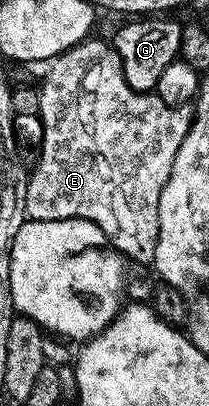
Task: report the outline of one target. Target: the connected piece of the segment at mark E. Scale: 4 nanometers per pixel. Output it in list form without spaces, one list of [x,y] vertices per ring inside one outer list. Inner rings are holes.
[[[95,37],[78,42],[54,59],[46,67],[48,70],[43,78],[43,87],[38,87],[40,106],[37,114],[43,122],[44,136],[40,144],[39,159],[27,179],[26,217],[32,222],[70,218],[89,220],[97,224],[101,232],[105,232],[111,245],[124,259],[151,264],[154,263],[157,252],[161,192],[169,180],[169,172],[173,172],[177,148],[181,148],[181,140],[185,140],[191,127],[193,110],[190,105],[165,104],[165,100],[161,100],[154,92],[129,88],[123,75],[121,56],[115,51],[114,45]],[[107,164],[115,164],[115,172],[129,174],[129,182],[127,178],[117,176],[115,184],[107,184],[107,178],[113,176],[105,174],[107,168],[99,168]]]

